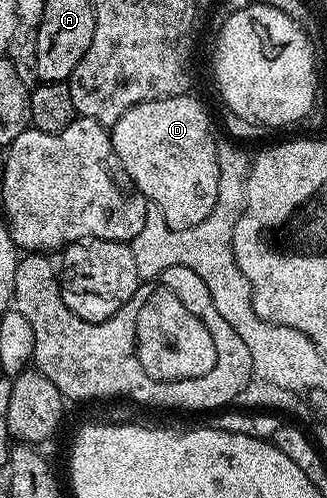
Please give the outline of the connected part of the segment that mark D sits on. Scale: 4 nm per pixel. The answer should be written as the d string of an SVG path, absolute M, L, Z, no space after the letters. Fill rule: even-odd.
M194 94L178 95L154 99L133 105L109 129L111 144L133 185L147 198L150 206L156 207L163 215L165 225L171 231L190 231L201 221L213 213L217 205L219 192L219 166L215 149L217 138L211 132L211 119L203 108L199 99L194 99Z

